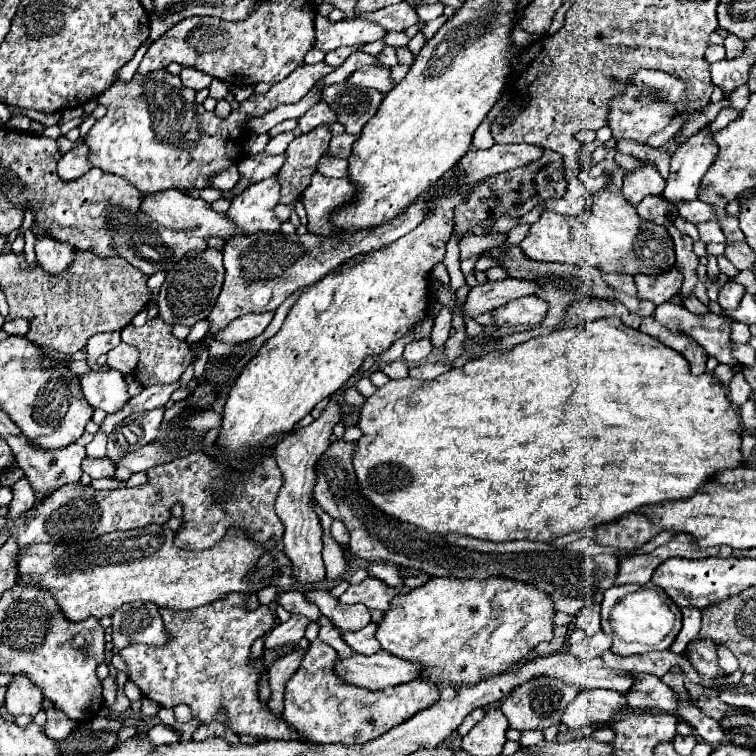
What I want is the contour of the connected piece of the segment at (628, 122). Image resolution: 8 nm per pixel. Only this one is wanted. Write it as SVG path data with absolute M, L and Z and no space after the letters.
M638 70L628 80L626 88L618 96L612 96L608 102L608 126L614 132L614 138L616 140L634 140L634 142L646 144L646 140L652 134L662 132L676 118L676 114L678 114L676 102L682 102L686 98L686 92L688 92L688 84L684 80L680 80L678 76L672 76L662 70Z

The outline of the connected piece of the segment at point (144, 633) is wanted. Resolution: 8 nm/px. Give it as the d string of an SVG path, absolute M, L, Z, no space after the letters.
M152 602L124 604L114 612L112 620L112 642L118 650L138 642L148 646L162 646L170 642L170 634L164 628L158 606L154 606Z

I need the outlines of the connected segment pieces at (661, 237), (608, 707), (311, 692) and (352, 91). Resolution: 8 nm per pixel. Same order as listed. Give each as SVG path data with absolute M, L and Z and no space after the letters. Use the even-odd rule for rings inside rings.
M608 150L604 158L604 166L608 172L614 174L610 188L594 194L592 206L584 212L584 216L562 216L552 210L544 210L540 220L534 222L520 242L524 254L532 260L544 262L566 262L576 266L594 266L606 274L662 274L676 264L674 256L674 242L666 230L666 226L658 226L646 222L646 230L642 228L644 222L636 214L636 208L622 198L622 178L626 172L614 164L616 150ZM646 244L646 254L636 254L640 246Z
M582 690L564 710L562 722L572 728L584 728L592 724L608 724L622 712L632 708L622 694L614 690Z
M316 638L284 686L282 718L290 728L296 728L300 740L308 744L366 744L440 698L436 686L424 678L380 692L354 688L354 684L346 684L342 676L334 672L334 660L338 660L336 650Z
M334 84L322 90L322 100L336 108L338 122L348 134L360 134L362 126L374 116L382 102L382 92L350 84Z

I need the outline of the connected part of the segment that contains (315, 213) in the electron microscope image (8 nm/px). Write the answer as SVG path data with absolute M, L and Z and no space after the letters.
M314 172L310 186L302 192L300 200L308 212L308 230L314 234L328 236L332 232L328 224L328 214L338 206L346 204L354 194L354 186L350 180L326 178Z

